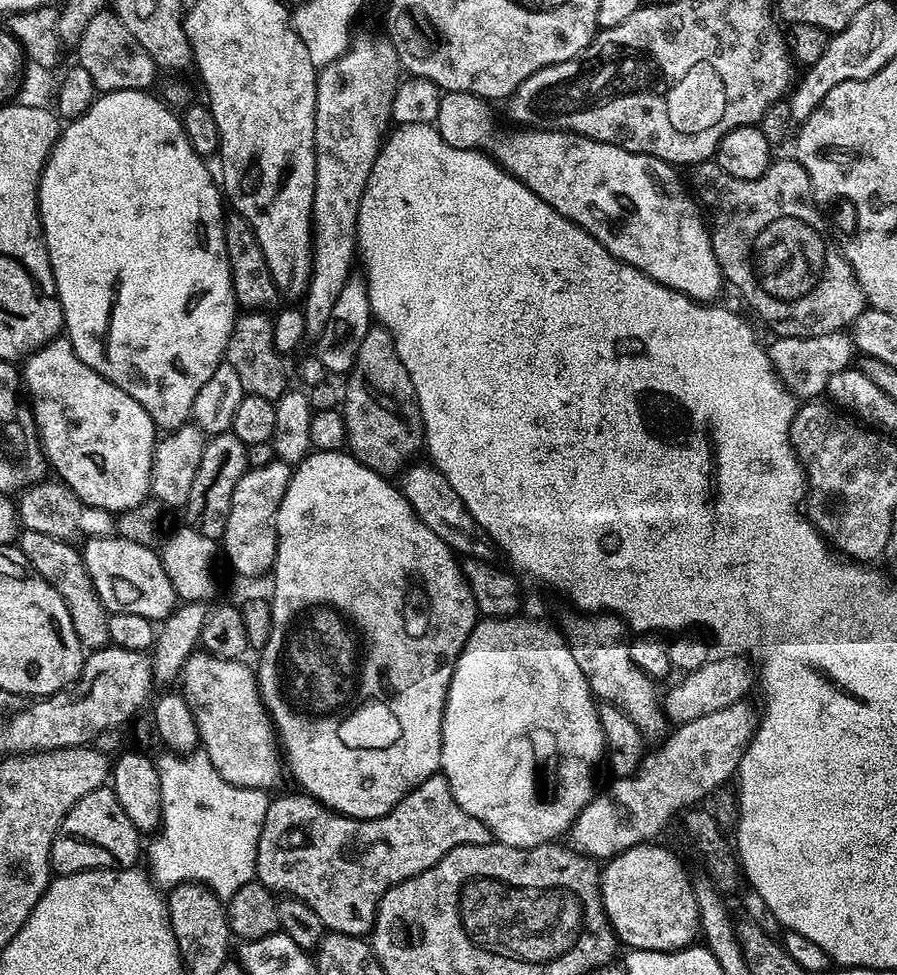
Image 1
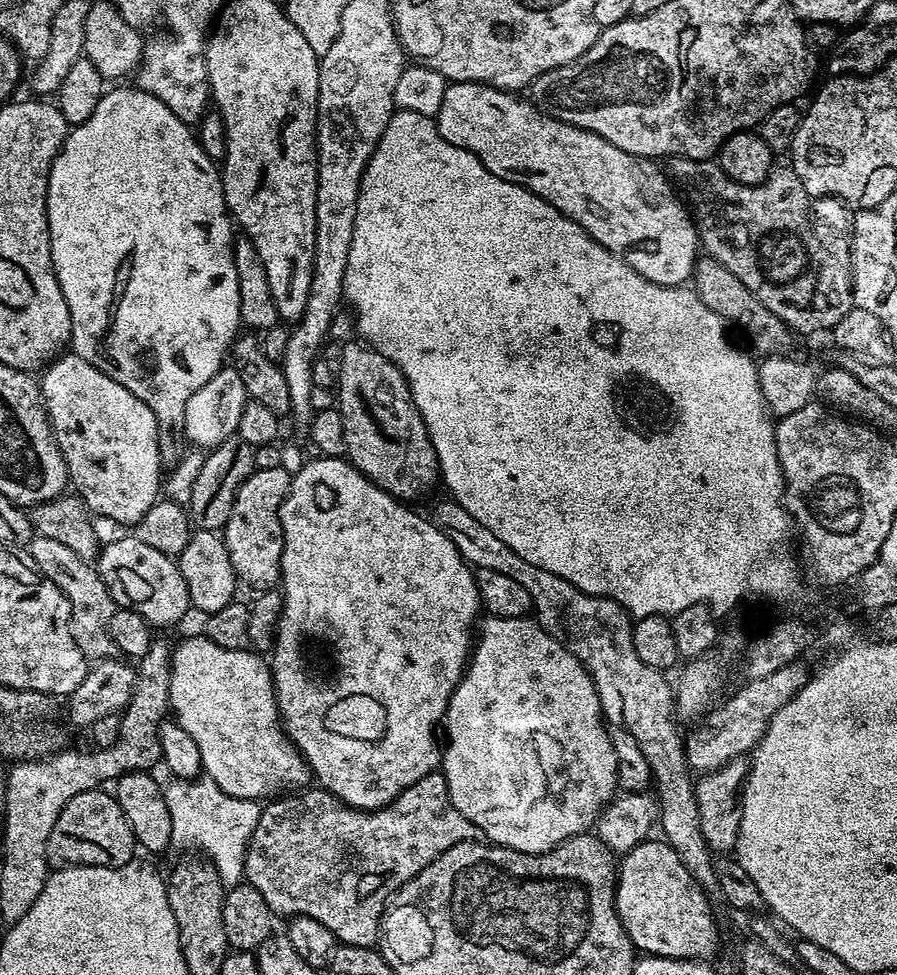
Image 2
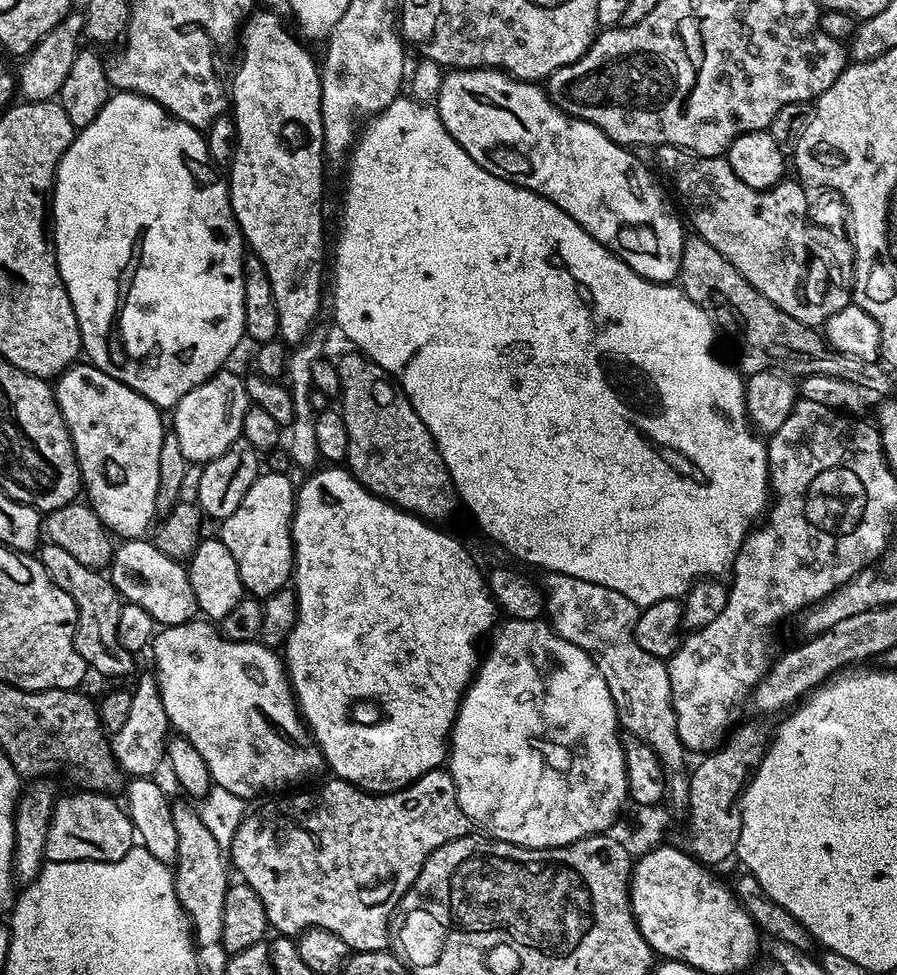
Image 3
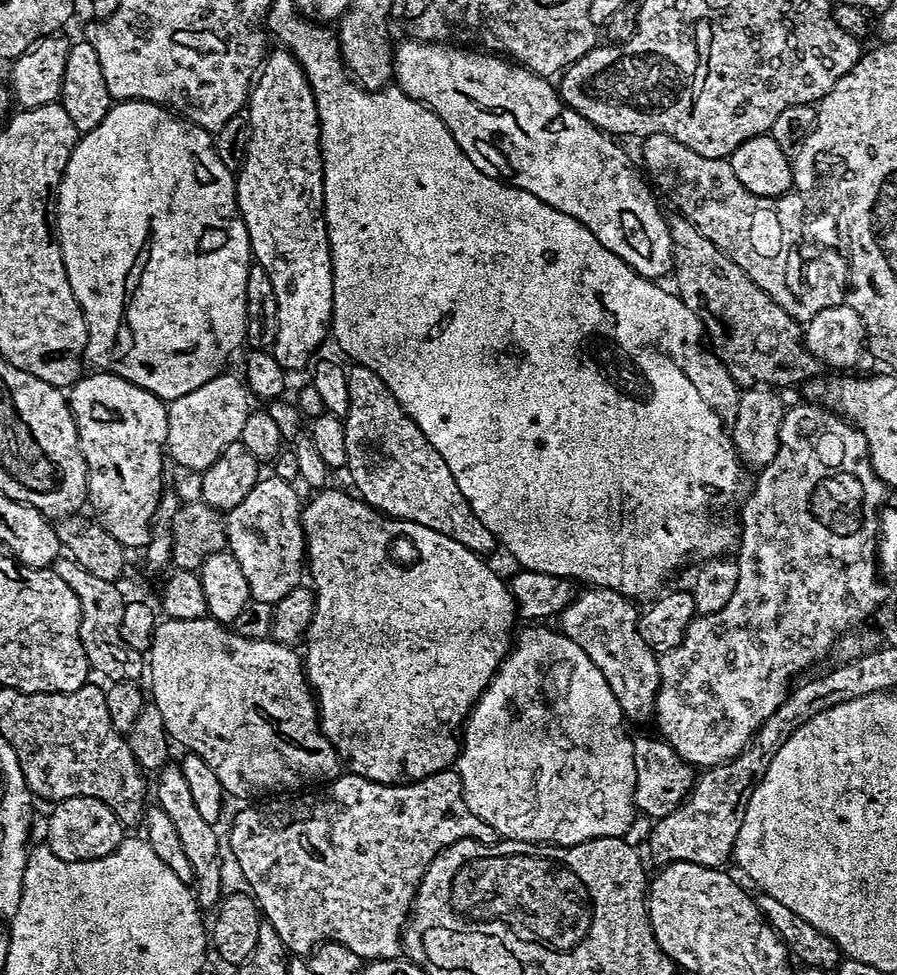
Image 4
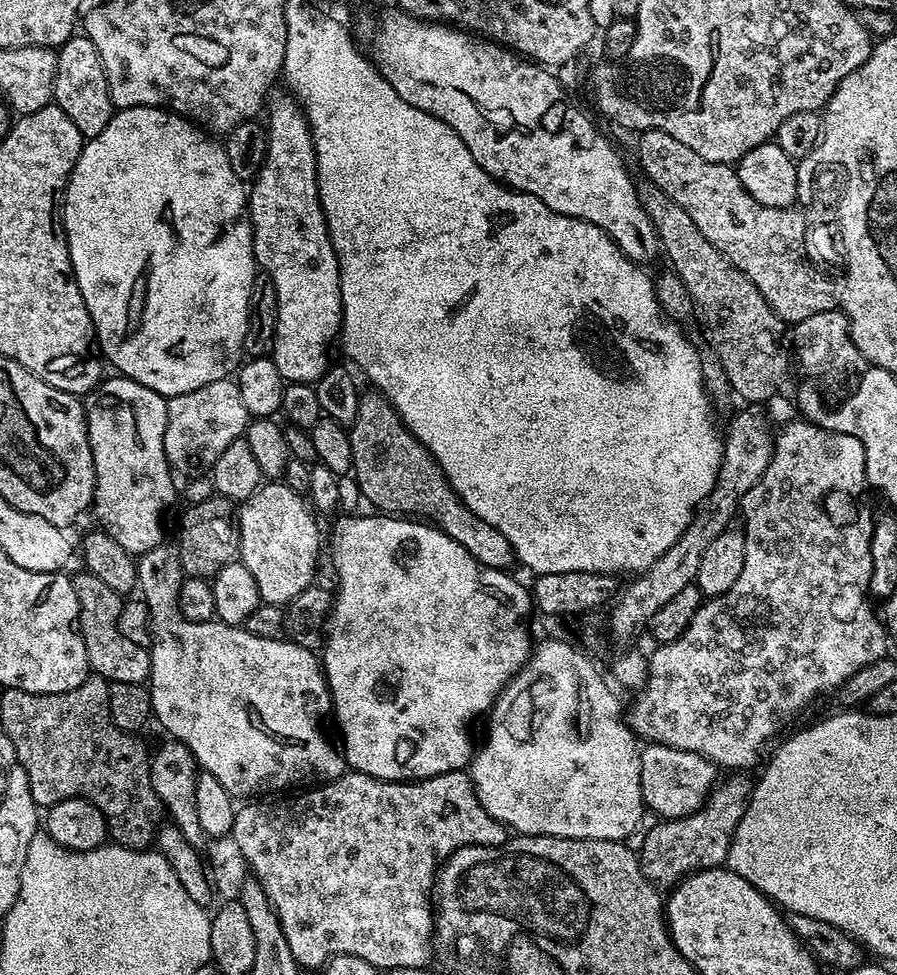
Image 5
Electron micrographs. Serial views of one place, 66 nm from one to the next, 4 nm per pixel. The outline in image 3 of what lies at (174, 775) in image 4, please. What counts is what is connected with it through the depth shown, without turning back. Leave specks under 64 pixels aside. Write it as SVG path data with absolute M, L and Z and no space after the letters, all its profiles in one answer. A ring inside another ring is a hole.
M178 802L173 805L172 813L178 833L178 858L173 871L176 897L188 915L196 946L201 949L217 947L222 934L222 909L230 887L230 868L225 849L218 846L214 834L207 829L200 814L193 807L191 809Z

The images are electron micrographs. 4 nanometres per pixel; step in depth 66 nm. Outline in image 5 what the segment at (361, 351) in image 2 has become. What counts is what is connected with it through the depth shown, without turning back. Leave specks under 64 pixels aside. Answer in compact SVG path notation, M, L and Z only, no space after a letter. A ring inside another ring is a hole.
M379 394L361 395L358 402L358 414L350 426L348 437L350 438L350 450L352 451L352 471L351 475L355 477L360 487L361 497L365 501L369 500L373 504L373 509L379 510L384 514L411 514L416 518L423 518L427 523L437 527L462 550L466 550L482 566L499 568L501 570L511 569L511 564L517 563L515 552L512 551L510 542L506 542L506 534L494 530L490 522L482 522L470 506L466 506L460 501L450 482L444 477L444 471L438 466L436 459L428 453L426 446L420 443L420 440L410 429L404 425L396 409L392 407L390 401L385 396Z

